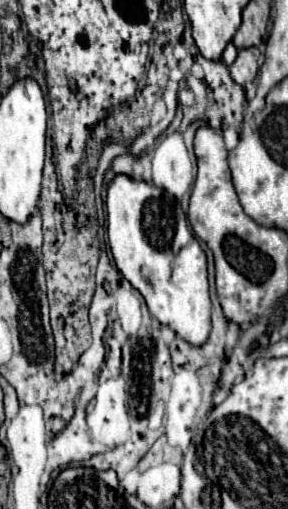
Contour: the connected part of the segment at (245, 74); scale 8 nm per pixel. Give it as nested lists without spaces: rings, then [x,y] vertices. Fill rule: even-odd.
[[[241,49],[235,63],[229,67],[231,69],[231,79],[245,87],[247,83],[253,83],[257,79],[259,63],[257,63],[257,51],[255,49]]]

